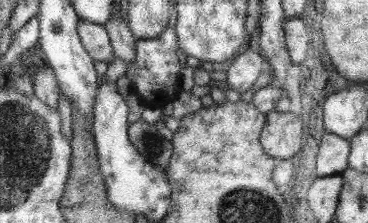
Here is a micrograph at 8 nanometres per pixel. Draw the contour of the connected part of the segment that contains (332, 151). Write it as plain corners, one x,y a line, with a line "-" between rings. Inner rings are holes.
325,132
316,158
315,172
317,172
317,176
333,176
333,174
346,171
348,169
347,156
349,156
347,139

